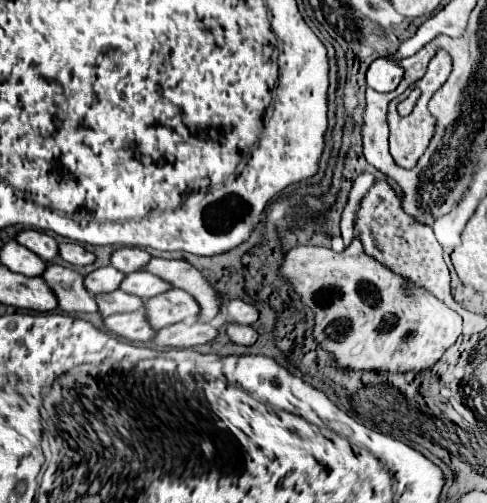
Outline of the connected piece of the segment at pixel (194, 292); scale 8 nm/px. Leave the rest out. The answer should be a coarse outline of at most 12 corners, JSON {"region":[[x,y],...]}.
{"region":[[151,258],[143,270],[191,294],[199,322],[219,312],[215,290],[189,262]]}

